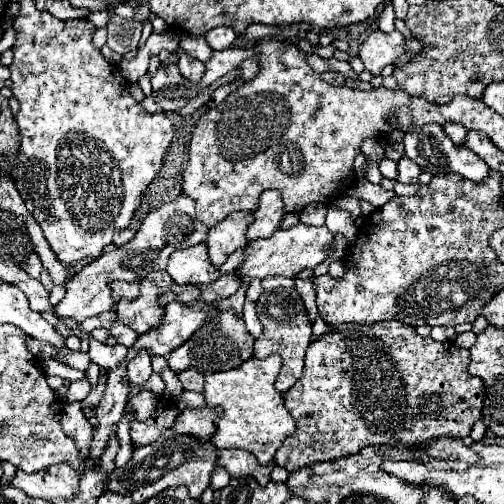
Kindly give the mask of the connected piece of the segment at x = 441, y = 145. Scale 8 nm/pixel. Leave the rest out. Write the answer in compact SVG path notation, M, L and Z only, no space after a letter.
M428 123L424 127L410 127L410 131L404 137L406 145L406 157L412 159L422 171L428 171L432 175L446 175L446 173L460 173L462 177L480 183L482 179L488 177L488 165L468 147L456 145L440 125Z

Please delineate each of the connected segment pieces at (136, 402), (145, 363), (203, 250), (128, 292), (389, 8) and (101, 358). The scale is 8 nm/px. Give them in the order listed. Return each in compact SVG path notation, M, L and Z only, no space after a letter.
M138 391L136 395L130 395L130 403L136 409L138 419L148 419L150 415L156 413L156 405L158 405L158 395L154 395L152 391Z
M140 351L130 363L128 363L128 381L134 385L144 385L152 375L150 367L150 355L146 351Z
M200 243L182 251L174 251L166 271L178 285L208 285L220 277L220 271L208 261L208 247Z
M112 281L110 283L110 289L112 289L112 299L114 303L120 301L122 297L124 299L136 299L136 295L140 295L140 281Z
M388 3L380 15L380 29L382 31L392 31L394 29L394 19L396 19L396 13L394 13L394 5Z
M90 337L90 351L88 351L88 355L90 355L90 359L92 359L94 363L98 363L102 369L114 369L114 367L126 357L126 353L128 353L128 347L124 347L124 345L108 347L108 345L98 343L98 341L94 341L94 339Z

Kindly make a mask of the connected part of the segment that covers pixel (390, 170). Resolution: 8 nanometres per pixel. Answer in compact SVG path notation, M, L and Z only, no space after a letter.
M382 159L382 161L378 163L378 169L380 169L382 177L388 177L388 179L396 179L396 175L398 175L396 163L390 161L390 159Z

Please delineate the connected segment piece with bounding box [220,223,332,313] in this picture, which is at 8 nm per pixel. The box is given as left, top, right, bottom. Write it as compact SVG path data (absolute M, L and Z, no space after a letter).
M298 223L286 231L276 231L268 239L250 241L246 245L246 251L244 251L244 255L246 255L244 263L240 267L236 267L236 275L240 277L240 287L230 299L224 299L220 303L220 309L234 309L236 313L242 313L244 297L246 297L246 289L250 285L250 279L254 279L254 277L264 279L270 275L296 277L302 269L314 269L316 265L320 265L328 257L330 249L332 249L332 235L330 235L328 227L310 227L304 223Z

